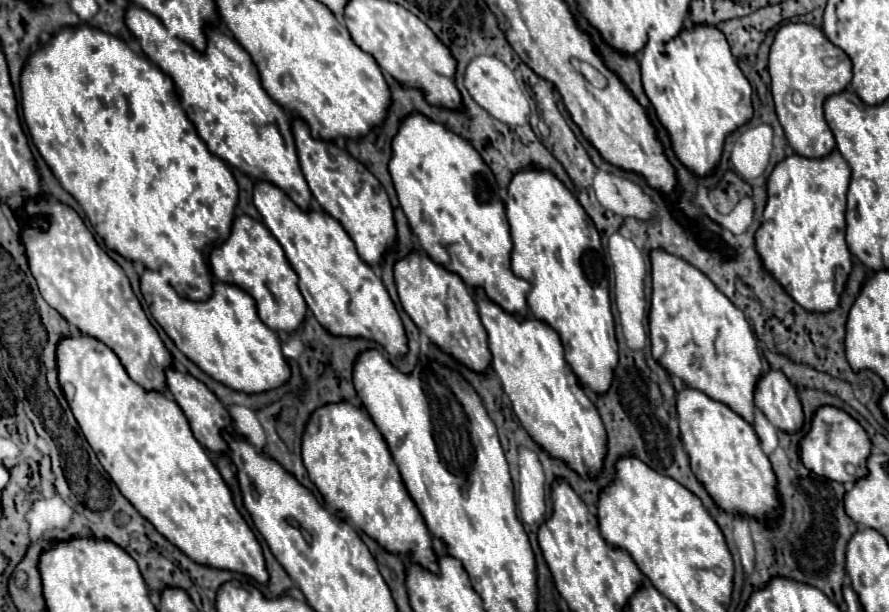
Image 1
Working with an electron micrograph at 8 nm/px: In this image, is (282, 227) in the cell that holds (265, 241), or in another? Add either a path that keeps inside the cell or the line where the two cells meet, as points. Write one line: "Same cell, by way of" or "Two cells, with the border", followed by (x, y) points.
Two cells, with the border (262, 221), (282, 246), (292, 269), (298, 275), (298, 287), (302, 297), (306, 300), (308, 309)

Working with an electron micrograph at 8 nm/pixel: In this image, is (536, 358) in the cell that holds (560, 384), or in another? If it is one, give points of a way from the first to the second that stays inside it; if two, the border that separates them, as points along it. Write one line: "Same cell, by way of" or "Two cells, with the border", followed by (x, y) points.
Same cell, by way of (560, 374)

